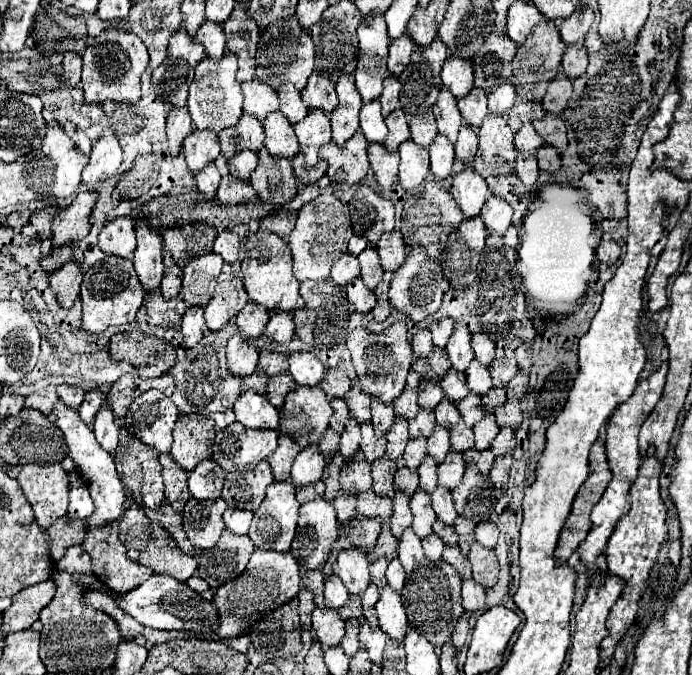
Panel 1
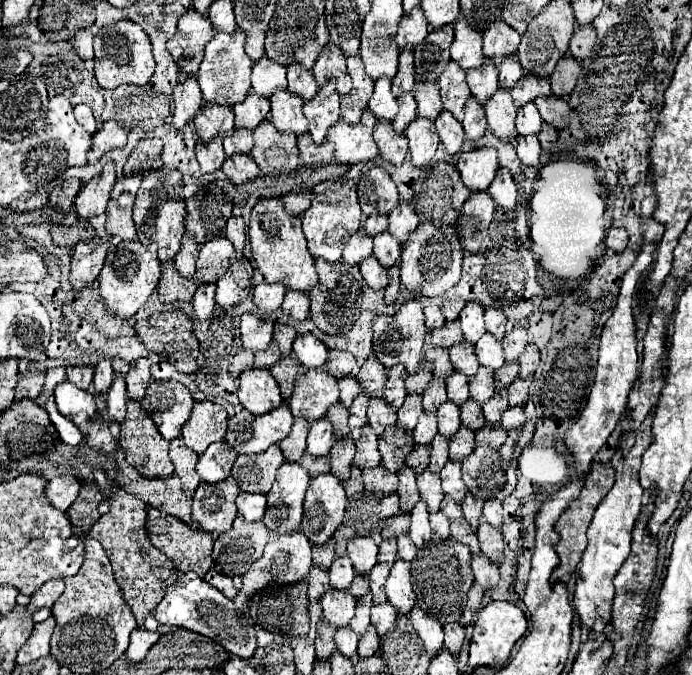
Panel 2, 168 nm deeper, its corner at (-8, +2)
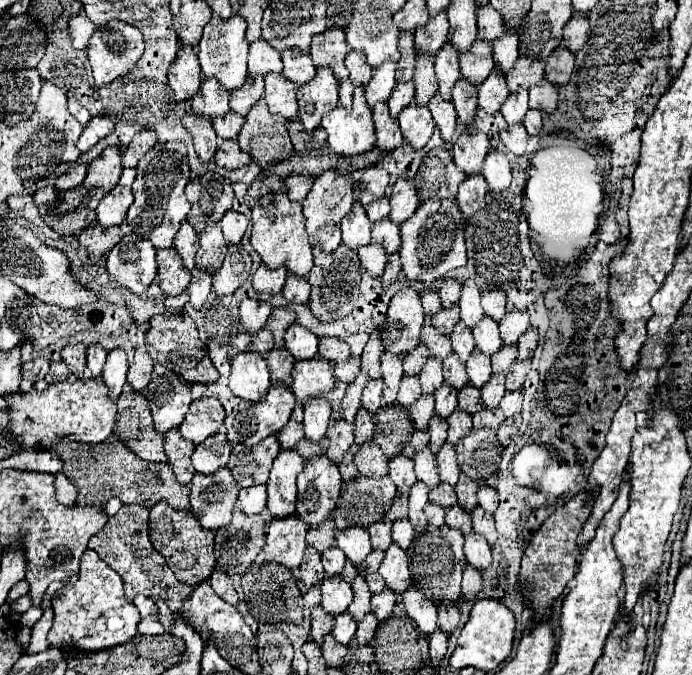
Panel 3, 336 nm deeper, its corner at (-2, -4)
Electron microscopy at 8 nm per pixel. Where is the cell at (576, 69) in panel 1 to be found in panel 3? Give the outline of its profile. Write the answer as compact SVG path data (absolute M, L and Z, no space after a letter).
M575 13L563 29L563 43L571 53L577 53L589 37L589 21L585 13Z

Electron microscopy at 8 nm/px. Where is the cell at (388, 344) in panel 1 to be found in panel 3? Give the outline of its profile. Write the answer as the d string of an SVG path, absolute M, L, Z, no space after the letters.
M413 289L399 291L389 303L383 329L379 331L385 351L399 357L411 353L419 345L423 317L419 295Z

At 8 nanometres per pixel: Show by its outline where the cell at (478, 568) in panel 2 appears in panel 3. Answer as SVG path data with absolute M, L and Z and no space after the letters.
M465 535L465 557L469 561L469 565L473 565L477 571L485 571L491 567L493 557L491 557L491 547L487 545L487 541L477 535Z

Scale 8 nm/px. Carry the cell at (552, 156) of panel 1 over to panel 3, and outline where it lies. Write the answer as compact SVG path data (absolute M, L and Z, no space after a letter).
M529 109L527 115L525 115L523 125L525 125L525 129L527 129L529 135L539 135L539 133L543 131L543 125L541 125L541 113Z

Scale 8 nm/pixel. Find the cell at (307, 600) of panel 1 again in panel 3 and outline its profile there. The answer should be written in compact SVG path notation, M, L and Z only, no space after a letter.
M307 547L299 571L301 571L301 581L305 583L305 587L319 587L321 585L325 571L321 565L321 555L313 547Z

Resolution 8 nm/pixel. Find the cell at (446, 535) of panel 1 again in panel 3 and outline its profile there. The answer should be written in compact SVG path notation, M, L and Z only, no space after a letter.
M441 483L433 493L429 493L429 501L435 501L437 505L443 505L443 507L451 507L451 505L457 505L457 495L453 487L447 487L445 483Z

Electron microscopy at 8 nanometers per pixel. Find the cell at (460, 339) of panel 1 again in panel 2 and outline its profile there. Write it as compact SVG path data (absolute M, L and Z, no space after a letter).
M467 301L467 305L463 307L459 321L461 321L461 329L467 341L477 343L477 339L485 333L485 323L483 323L483 313L485 309L477 303L477 301Z

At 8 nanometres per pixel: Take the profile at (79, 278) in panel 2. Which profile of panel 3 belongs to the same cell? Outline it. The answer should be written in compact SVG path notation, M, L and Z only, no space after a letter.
M89 227L77 239L79 239L79 245L89 255L89 265L93 265L93 263L101 261L109 253L109 249L115 247L115 243L119 243L121 229L119 227L111 227L111 229Z

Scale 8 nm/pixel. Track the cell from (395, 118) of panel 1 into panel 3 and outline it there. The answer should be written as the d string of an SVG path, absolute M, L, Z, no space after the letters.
M413 81L409 83L397 83L387 105L389 105L389 113L393 119L399 117L399 113L413 103L413 95L415 95L415 87L413 87Z

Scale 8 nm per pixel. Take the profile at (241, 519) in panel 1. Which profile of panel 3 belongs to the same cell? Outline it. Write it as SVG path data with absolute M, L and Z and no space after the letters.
M255 485L249 489L241 489L239 497L237 497L237 507L247 515L259 515L265 511L265 503L267 503L267 487L265 485Z

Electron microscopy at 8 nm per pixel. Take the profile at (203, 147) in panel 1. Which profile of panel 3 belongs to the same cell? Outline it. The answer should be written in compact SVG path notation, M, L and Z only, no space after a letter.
M215 79L201 81L199 93L191 99L191 113L197 117L223 117L229 113L229 91L223 89Z

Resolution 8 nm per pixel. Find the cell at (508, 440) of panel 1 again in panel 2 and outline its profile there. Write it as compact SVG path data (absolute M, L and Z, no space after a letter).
M515 405L515 407L509 407L503 417L501 417L501 423L507 431L511 429L519 429L523 423L525 423L525 411L521 405Z

